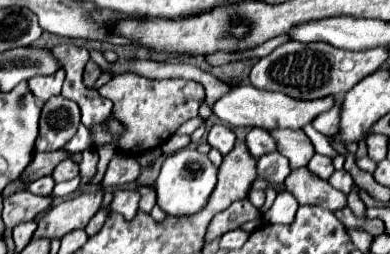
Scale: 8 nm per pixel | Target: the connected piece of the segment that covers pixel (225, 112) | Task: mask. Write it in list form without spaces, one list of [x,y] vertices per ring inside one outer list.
[[[241,84],[233,90],[229,90],[223,98],[219,98],[213,106],[213,112],[229,126],[261,126],[265,130],[273,130],[273,128],[291,128],[291,130],[303,130],[307,124],[311,124],[321,112],[327,112],[329,108],[333,108],[335,98],[333,96],[325,96],[321,100],[297,100],[291,96],[285,96],[281,92],[265,92],[265,90],[257,90],[249,84]]]

